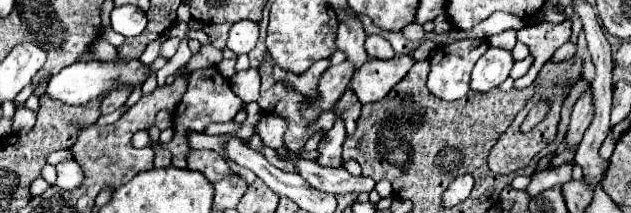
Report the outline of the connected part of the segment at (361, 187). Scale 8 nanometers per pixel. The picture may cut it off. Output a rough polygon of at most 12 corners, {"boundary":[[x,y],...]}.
{"boundary":[[285,148],[281,160],[295,164],[303,180],[321,192],[371,192],[373,178],[351,176],[343,166],[327,168],[297,158]]}

